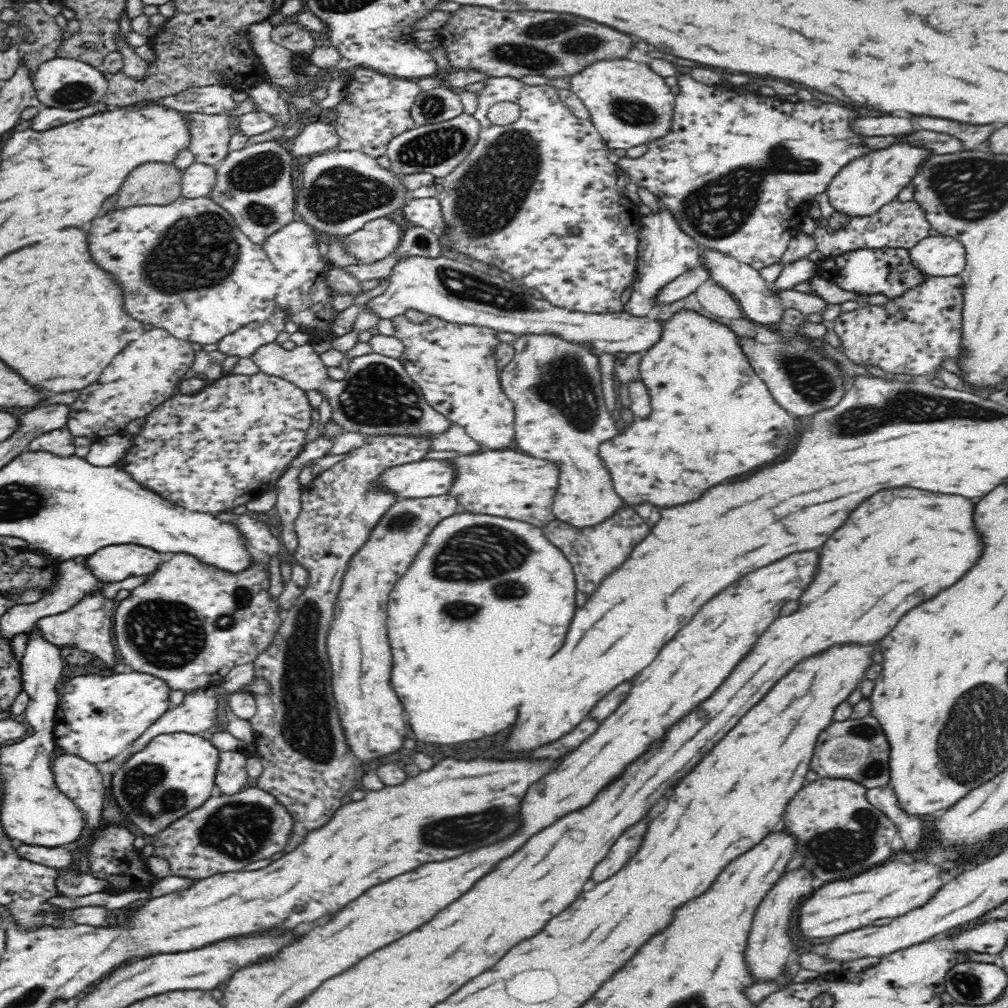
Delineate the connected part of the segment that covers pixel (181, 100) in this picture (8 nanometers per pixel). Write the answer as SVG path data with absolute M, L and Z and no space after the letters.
M214 84L200 88L192 87L156 101L180 112L212 115L236 106L237 102L232 99L233 92L234 88L230 85Z

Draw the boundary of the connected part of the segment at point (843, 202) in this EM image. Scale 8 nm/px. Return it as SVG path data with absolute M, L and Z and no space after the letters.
M894 144L886 150L876 150L865 157L849 162L828 185L826 195L834 211L848 217L867 217L875 215L885 204L896 201L902 188L906 188L916 174L916 168L930 156L928 150L910 144Z

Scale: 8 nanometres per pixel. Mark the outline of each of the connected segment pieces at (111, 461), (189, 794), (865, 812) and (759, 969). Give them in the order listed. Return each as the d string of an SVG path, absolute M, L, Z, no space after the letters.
M119 434L94 440L85 459L92 466L114 467L120 464L132 444L133 438Z
M186 732L159 734L142 750L134 752L128 759L122 761L122 765L114 774L111 774L112 794L114 794L116 804L126 818L140 829L140 832L143 832L144 835L154 836L191 810L202 806L212 796L215 774L219 765L219 754L220 751L213 746L211 740L205 740L197 734Z
M822 778L802 788L790 800L790 806L786 808L786 814L784 814L784 828L792 832L790 835L798 842L796 852L804 858L801 866L808 868L814 874L814 878L824 883L838 880L838 878L854 878L890 858L896 828L878 808L868 804L864 794L866 794L866 788L856 782L838 780L838 778Z
M804 868L783 874L779 881L766 893L758 905L754 920L748 932L746 948L744 948L744 961L750 977L757 983L772 983L782 975L788 956L793 951L795 944L790 930L792 930L792 916L804 896L812 892L812 874Z

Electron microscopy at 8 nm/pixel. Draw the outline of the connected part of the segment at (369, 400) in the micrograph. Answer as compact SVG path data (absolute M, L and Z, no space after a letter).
M266 343L259 346L251 360L263 374L277 376L294 383L304 392L318 391L331 406L330 423L340 425L343 432L359 432L368 435L408 435L432 437L448 430L450 421L429 405L422 389L413 382L400 360L371 353L354 357L348 364L349 372L344 379L329 376L321 356L310 343L284 349L282 345Z

